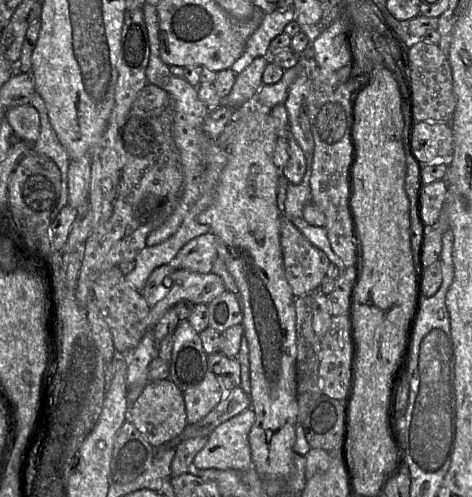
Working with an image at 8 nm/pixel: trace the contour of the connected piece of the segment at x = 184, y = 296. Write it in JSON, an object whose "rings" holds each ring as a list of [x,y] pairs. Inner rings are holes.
{"rings":[[[177,268],[168,275],[171,286],[163,297],[159,297],[148,315],[148,330],[171,308],[181,301],[208,304],[227,291],[223,279],[215,273],[201,274],[183,268]]]}

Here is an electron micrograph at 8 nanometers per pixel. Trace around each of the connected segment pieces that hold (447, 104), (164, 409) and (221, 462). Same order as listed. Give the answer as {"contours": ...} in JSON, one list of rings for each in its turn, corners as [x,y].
{"contours":[[[[419,40],[408,49],[407,62],[414,96],[414,115],[417,122],[450,123],[456,108],[456,97],[453,90],[451,66],[439,45]]],[[[169,378],[149,382],[130,405],[128,419],[153,447],[164,447],[182,433],[188,424],[183,392]]],[[[249,407],[217,426],[194,457],[193,468],[245,471],[252,467],[248,436],[254,421]]]]}

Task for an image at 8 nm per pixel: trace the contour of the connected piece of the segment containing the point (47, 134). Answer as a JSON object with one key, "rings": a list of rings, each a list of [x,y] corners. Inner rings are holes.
{"rings":[[[37,93],[31,98],[29,105],[37,109],[40,115],[40,135],[38,140],[33,144],[33,149],[38,154],[51,158],[61,172],[61,192],[60,199],[55,211],[60,211],[68,205],[69,188],[68,188],[68,169],[70,157],[68,152],[60,143],[47,114],[44,100]]]}

